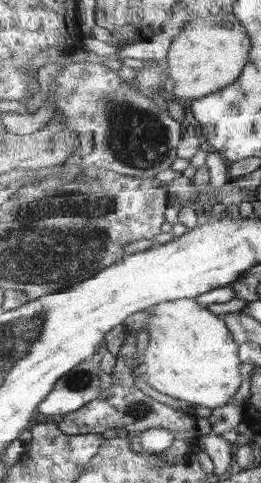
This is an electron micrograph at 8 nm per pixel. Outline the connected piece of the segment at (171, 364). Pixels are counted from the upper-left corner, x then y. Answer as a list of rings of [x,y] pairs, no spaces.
[[[195,299],[168,301],[149,309],[149,312],[151,322],[146,328],[151,331],[150,342],[143,355],[146,383],[162,393],[188,401],[194,407],[203,406],[213,411],[231,405],[244,385],[244,377],[242,377],[244,361],[241,358],[241,344],[237,342],[224,317],[216,315],[210,307]]]

